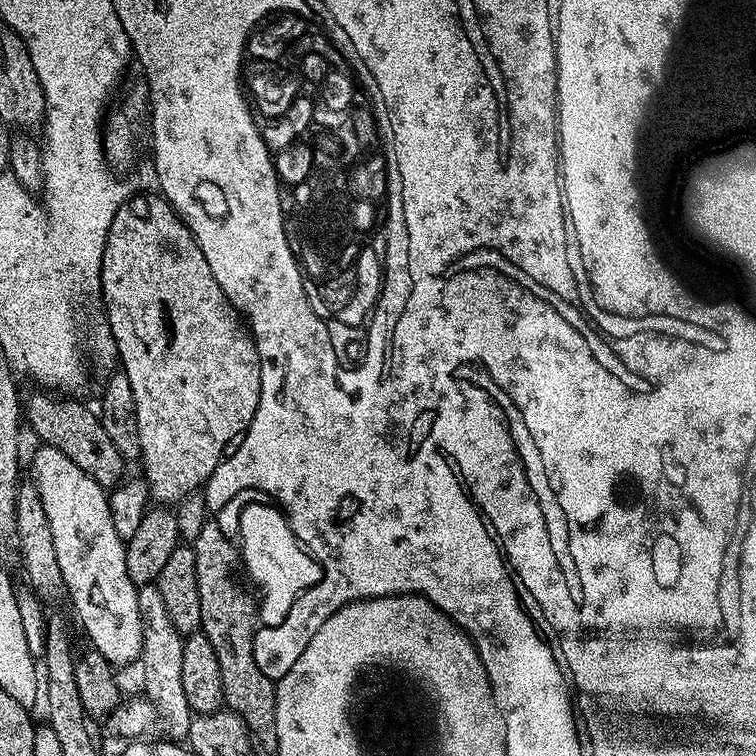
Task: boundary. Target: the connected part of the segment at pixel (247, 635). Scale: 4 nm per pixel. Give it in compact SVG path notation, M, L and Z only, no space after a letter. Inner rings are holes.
M215 522L202 526L202 534L194 541L198 570L198 602L202 602L201 629L210 638L214 654L218 654L218 670L222 670L225 705L238 712L250 726L275 725L276 686L258 670L254 634L258 627L258 600L249 575L244 571L244 558L237 541L232 540Z

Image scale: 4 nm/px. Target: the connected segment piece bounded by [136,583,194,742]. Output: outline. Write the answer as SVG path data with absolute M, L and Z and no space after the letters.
M142 584L136 589L138 594L138 614L142 618L142 665L144 664L143 695L155 706L159 723L169 732L173 741L185 739L190 730L190 722L194 715L190 702L186 702L186 694L182 691L182 646L184 637L170 622L170 613L162 602L162 594L154 584Z

